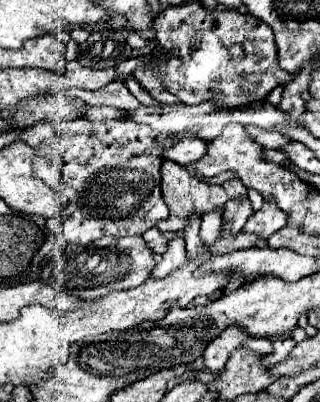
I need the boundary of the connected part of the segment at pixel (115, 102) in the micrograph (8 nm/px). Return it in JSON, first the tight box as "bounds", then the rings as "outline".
{"bounds":[61,80,139,110],"outline":[[[115,80],[115,84],[107,84],[107,86],[103,86],[95,92],[67,88],[61,94],[67,96],[67,98],[73,98],[73,100],[81,100],[87,106],[111,106],[111,108],[119,108],[119,110],[139,108],[137,98],[127,90],[125,84],[119,84],[117,80]]]}

